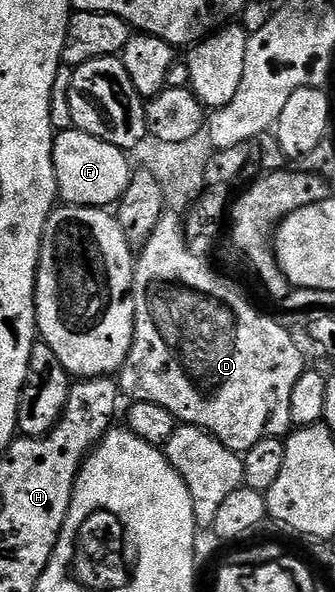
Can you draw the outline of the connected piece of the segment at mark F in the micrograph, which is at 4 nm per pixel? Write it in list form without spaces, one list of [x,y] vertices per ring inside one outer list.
[[[57,132],[53,138],[53,165],[58,197],[75,208],[104,208],[116,205],[123,198],[131,175],[130,157],[126,149],[111,146],[86,132]]]

